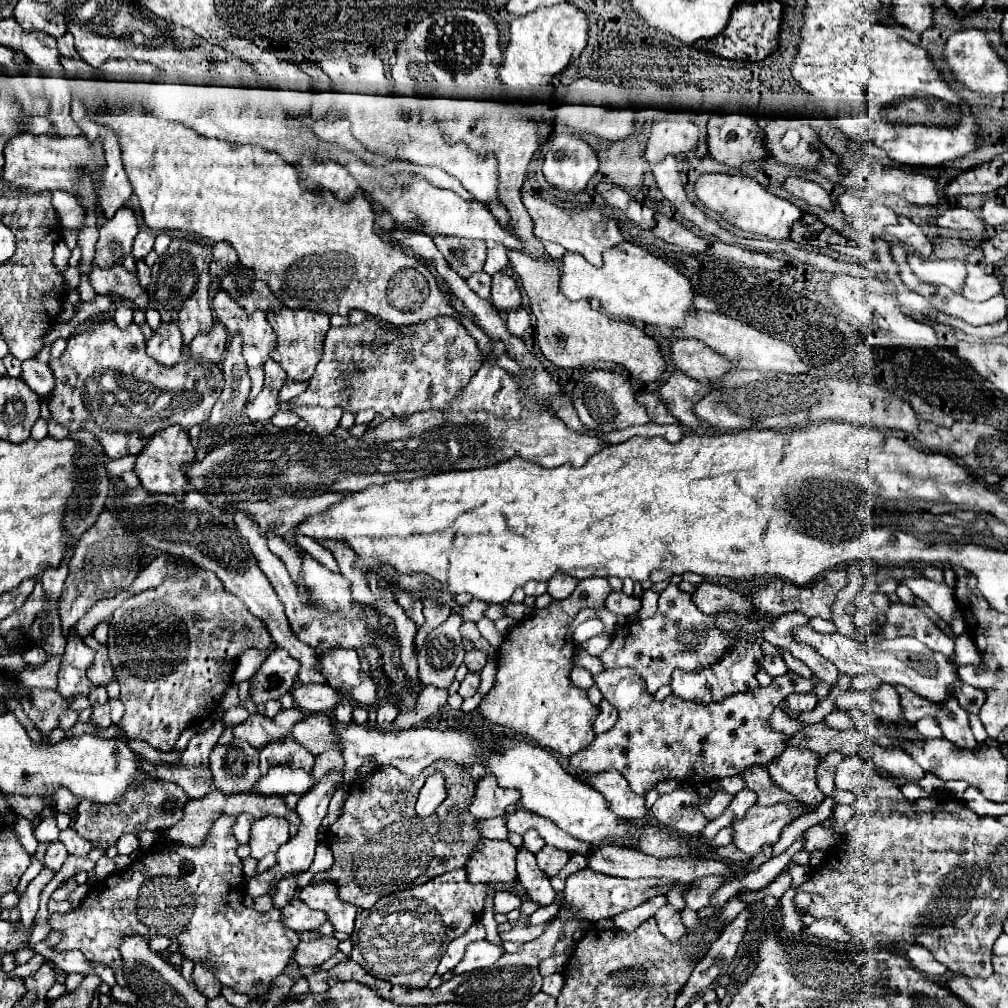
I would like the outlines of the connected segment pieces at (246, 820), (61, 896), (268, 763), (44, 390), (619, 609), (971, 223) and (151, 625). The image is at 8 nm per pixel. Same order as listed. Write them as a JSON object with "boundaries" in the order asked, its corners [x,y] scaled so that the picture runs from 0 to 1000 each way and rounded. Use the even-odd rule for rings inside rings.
{"boundaries":[[[[239,807],[235,811],[235,818],[231,820],[231,826],[233,826],[233,830],[235,830],[237,836],[241,836],[241,838],[247,836],[247,826],[249,826],[251,814],[253,814],[253,811],[247,809],[247,807]]],[[[68,871],[53,885],[51,890],[56,894],[63,894],[76,879],[74,872]]],[[[293,733],[271,735],[271,739],[263,739],[263,743],[259,743],[257,755],[259,769],[265,767],[271,759],[293,759],[303,765],[309,765],[313,759],[313,751]]],[[[29,356],[29,358],[23,358],[21,360],[23,364],[23,376],[25,380],[35,388],[39,390],[39,394],[47,396],[53,392],[53,384],[55,384],[55,372],[53,368],[49,366],[47,360],[39,360],[37,356]]],[[[608,586],[608,588],[602,592],[600,602],[602,602],[606,608],[610,608],[610,610],[626,612],[626,610],[630,610],[630,608],[636,604],[636,596],[634,596],[632,592],[620,590],[618,586],[614,586],[614,588]]],[[[955,205],[939,207],[934,215],[930,215],[930,221],[932,221],[932,225],[938,225],[938,227],[959,229],[965,235],[977,231],[977,223],[975,223],[973,215],[967,209],[961,209]]],[[[195,564],[186,574],[168,572],[168,576],[164,574],[158,582],[132,590],[114,606],[108,618],[106,638],[124,699],[124,709],[118,717],[122,727],[128,733],[146,735],[158,745],[168,745],[188,719],[209,711],[217,703],[219,691],[231,676],[235,654],[249,642],[263,646],[269,638],[269,630],[261,618],[243,604],[239,594],[225,588],[209,566]]]]}

